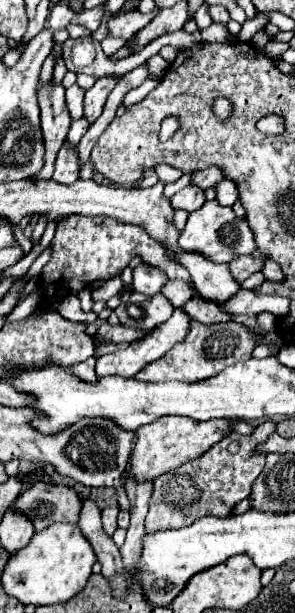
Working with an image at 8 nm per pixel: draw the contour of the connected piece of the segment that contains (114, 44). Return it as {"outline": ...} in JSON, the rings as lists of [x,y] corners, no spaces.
{"outline":[[[105,38],[101,42],[102,49],[107,56],[111,56],[126,44],[124,39]]]}

